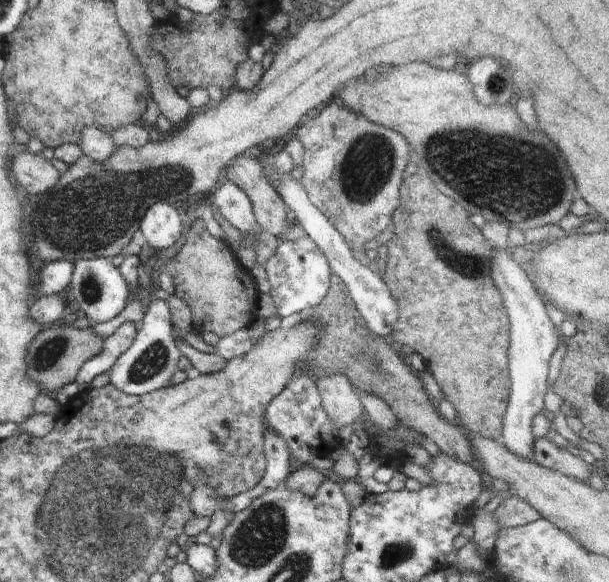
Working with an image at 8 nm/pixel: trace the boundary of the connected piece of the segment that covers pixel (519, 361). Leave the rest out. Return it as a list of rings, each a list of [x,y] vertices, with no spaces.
[[[493,247],[491,255],[491,276],[496,287],[502,293],[508,317],[510,317],[510,343],[508,350],[511,392],[507,401],[507,410],[503,417],[503,432],[500,443],[519,456],[532,460],[533,433],[531,430],[533,417],[544,411],[544,395],[548,389],[548,367],[552,353],[558,347],[558,333],[546,315],[542,299],[522,265],[519,265],[511,252],[503,248]]]

